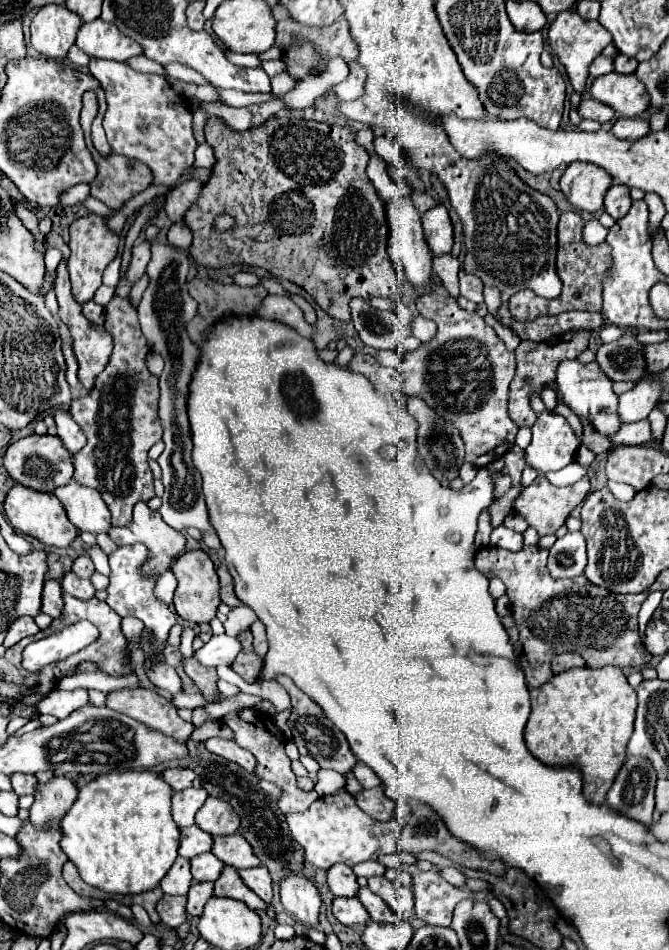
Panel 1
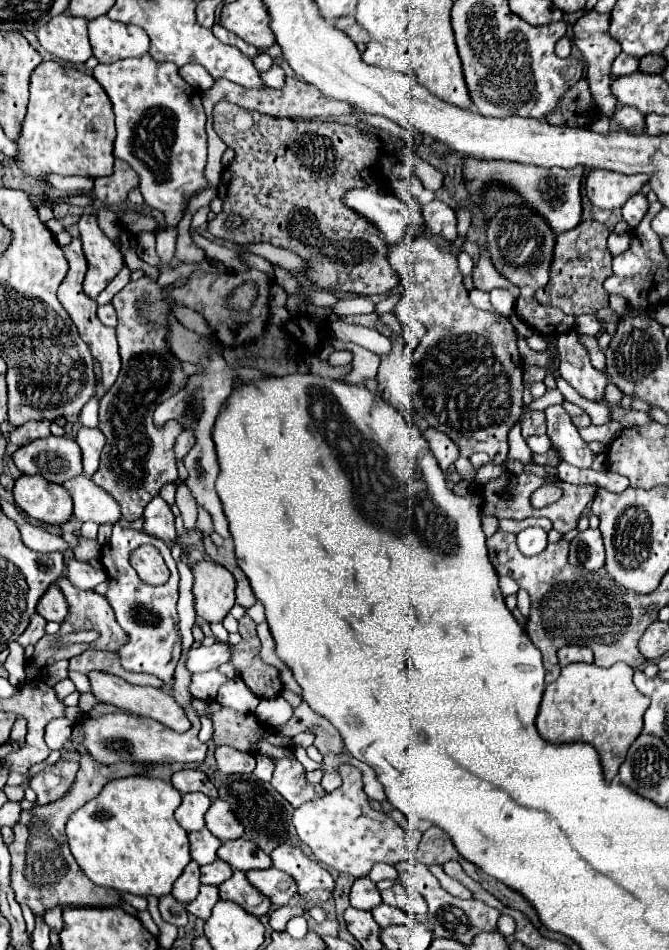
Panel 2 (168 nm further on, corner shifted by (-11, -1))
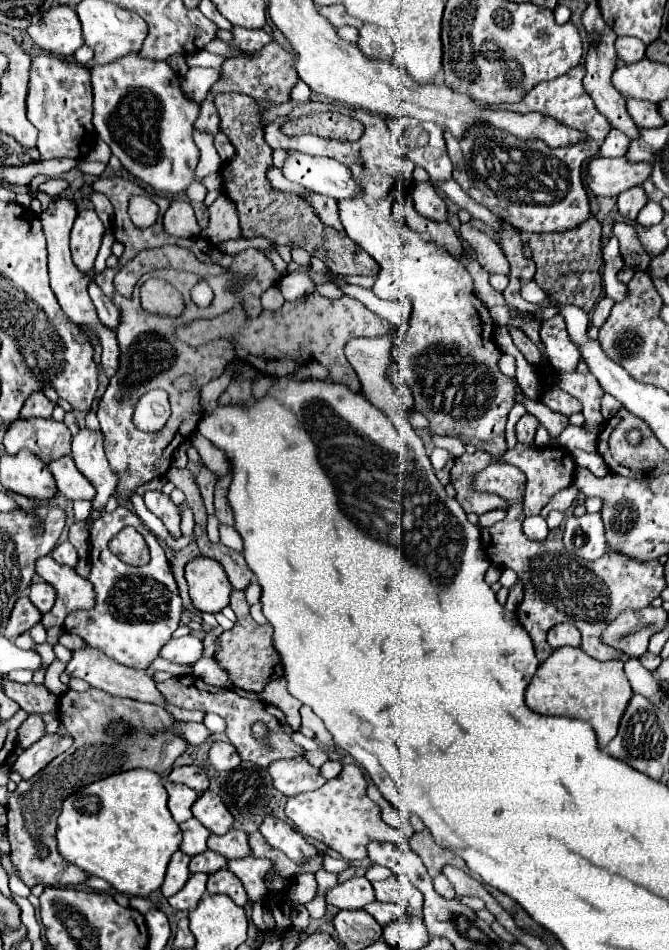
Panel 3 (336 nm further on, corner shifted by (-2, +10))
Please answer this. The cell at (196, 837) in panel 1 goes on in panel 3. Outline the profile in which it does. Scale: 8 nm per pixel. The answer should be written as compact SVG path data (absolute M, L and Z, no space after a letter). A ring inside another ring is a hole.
M190 818L186 822L180 824L182 828L182 834L184 834L184 840L180 844L180 850L188 856L196 856L196 854L202 854L208 846L206 846L206 840L210 836L210 830L204 828L196 818Z

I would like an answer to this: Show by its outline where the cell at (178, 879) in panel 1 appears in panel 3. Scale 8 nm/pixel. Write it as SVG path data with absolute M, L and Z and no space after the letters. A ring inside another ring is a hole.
M180 850L174 852L174 856L172 856L170 864L168 864L168 870L166 870L166 878L162 882L162 894L166 898L180 892L184 888L184 884L188 882L188 878L190 878L188 864L190 864L190 856L186 856Z

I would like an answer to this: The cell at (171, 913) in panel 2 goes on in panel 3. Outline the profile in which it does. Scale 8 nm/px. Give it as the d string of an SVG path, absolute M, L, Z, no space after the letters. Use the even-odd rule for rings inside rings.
M139 896L131 897L129 905L130 907L138 910L141 914L145 914L152 908L157 908L157 906L151 900Z

